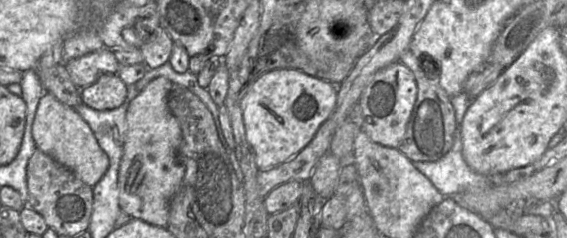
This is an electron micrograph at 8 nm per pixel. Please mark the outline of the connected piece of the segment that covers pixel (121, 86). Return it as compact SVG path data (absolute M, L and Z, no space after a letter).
M118 74L101 75L94 83L80 90L82 103L100 111L118 108L126 95L127 85Z

